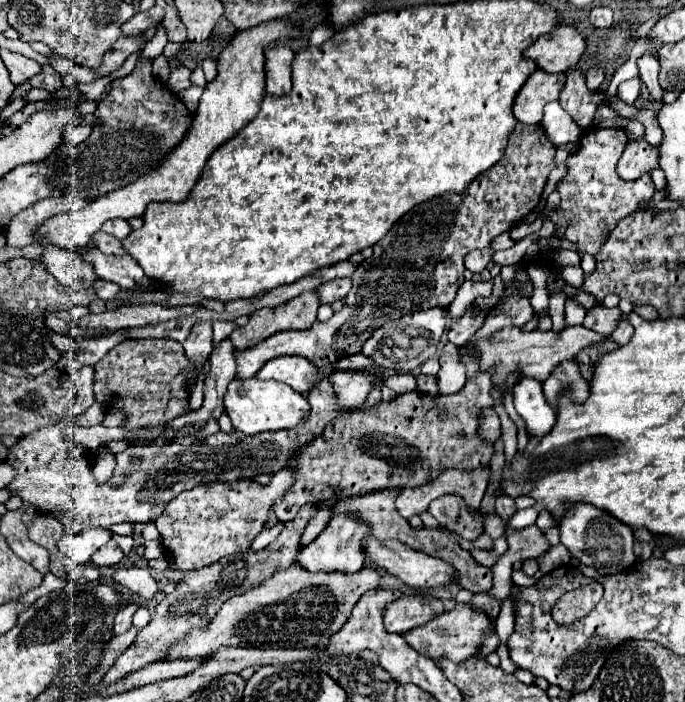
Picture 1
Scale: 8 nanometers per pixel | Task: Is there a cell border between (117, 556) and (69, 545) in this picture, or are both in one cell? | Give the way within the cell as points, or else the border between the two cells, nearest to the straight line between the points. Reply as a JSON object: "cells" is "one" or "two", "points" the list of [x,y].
{"cells":"two","points":[[91,560],[93,554],[95,554],[95,552],[99,550],[99,548],[102,548],[105,544],[107,544],[107,542],[110,542],[113,539]]}

